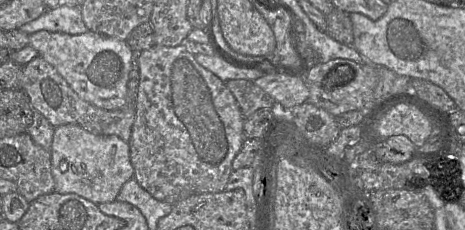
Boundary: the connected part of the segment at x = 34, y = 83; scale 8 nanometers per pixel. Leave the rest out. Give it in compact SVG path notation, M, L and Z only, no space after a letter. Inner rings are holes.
M135 53L133 56L133 66L129 73L126 105L118 110L106 110L81 99L57 70L38 55L23 67L21 89L28 95L34 111L41 113L53 127L76 124L90 133L115 135L129 142L136 118L139 78L137 54Z

